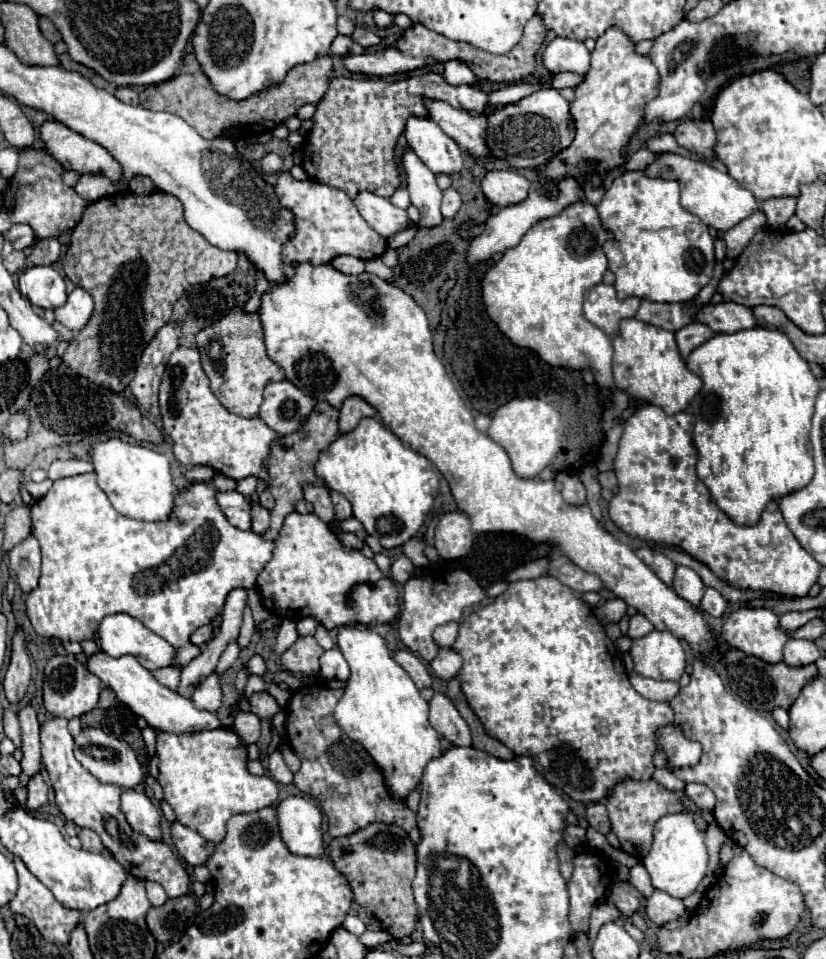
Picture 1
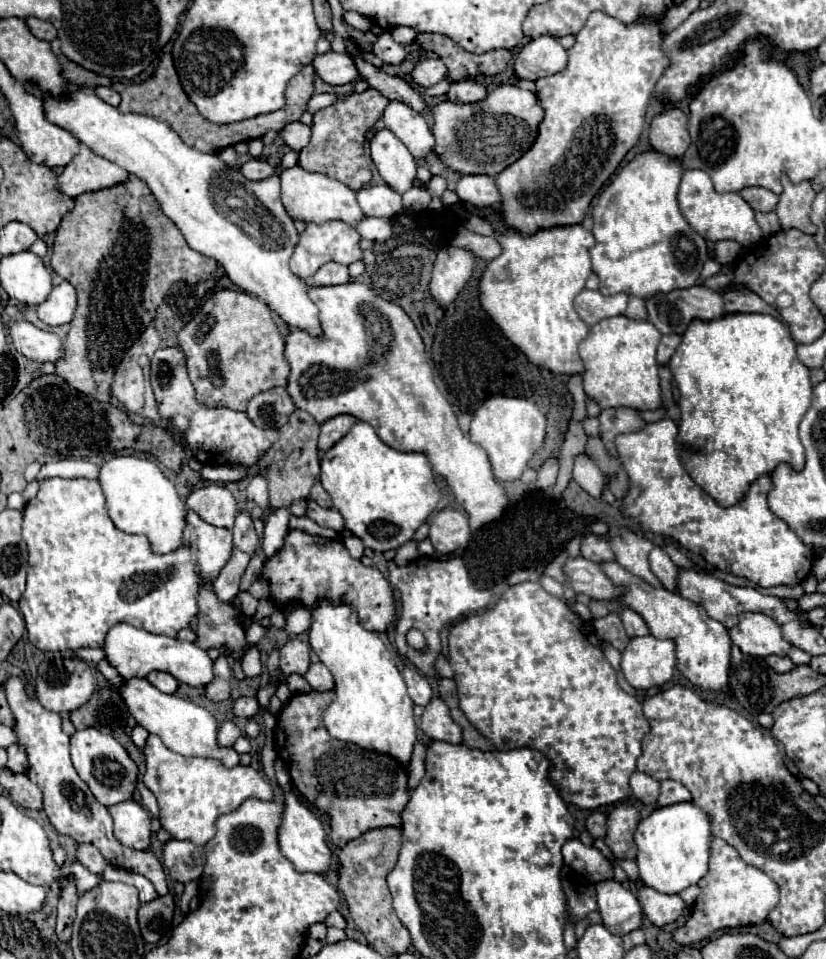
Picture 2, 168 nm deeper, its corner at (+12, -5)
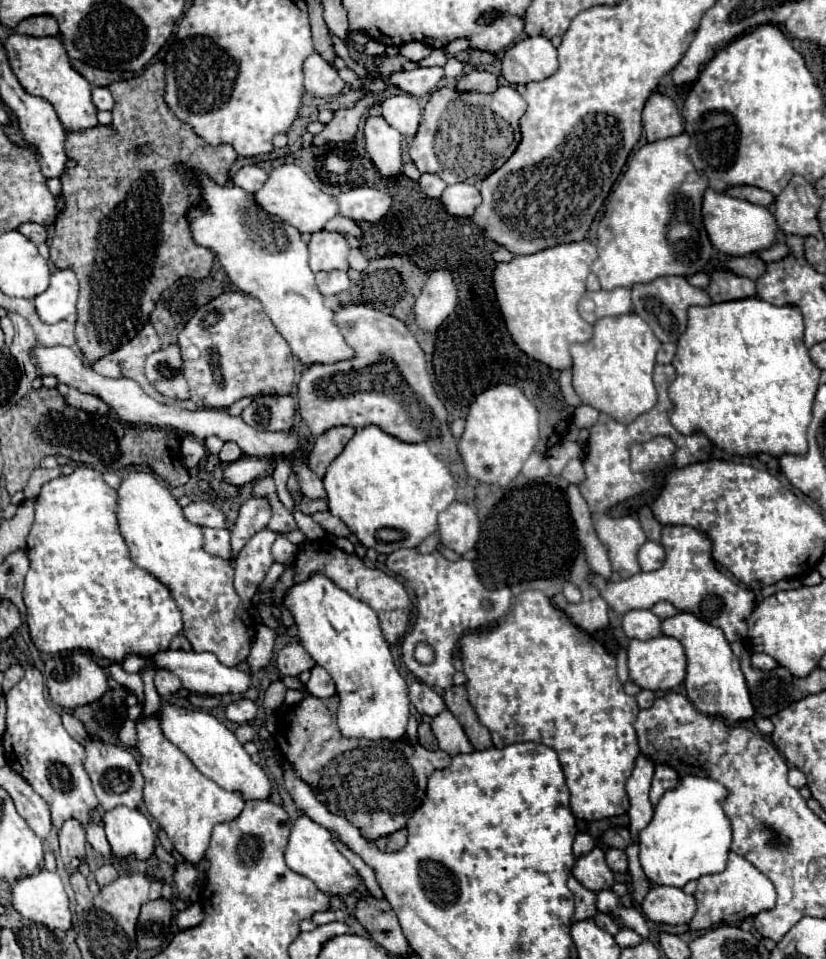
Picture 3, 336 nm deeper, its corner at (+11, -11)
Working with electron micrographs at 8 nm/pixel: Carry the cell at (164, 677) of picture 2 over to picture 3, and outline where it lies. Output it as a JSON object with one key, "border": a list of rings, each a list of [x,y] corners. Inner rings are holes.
{"border":[[[159,669],[155,673],[155,687],[157,687],[159,695],[171,695],[181,689],[181,679],[167,669]]]}

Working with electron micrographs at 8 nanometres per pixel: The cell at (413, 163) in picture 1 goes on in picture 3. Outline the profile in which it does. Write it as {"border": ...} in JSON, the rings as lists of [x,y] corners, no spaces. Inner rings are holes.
{"border":[[[369,115],[365,119],[367,153],[383,177],[393,177],[403,171],[401,133],[393,129],[383,117]]]}

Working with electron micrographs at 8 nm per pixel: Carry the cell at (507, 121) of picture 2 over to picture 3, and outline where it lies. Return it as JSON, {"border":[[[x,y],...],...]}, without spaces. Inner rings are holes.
{"border":[[[511,85],[497,87],[495,93],[459,93],[443,87],[431,93],[417,133],[407,145],[407,153],[421,173],[435,173],[445,183],[481,183],[497,171],[517,149],[521,139],[519,119],[527,103]]]}

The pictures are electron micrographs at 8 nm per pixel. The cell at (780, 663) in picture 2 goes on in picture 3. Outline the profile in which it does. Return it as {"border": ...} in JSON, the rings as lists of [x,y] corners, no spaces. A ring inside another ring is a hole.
{"border":[[[753,653],[753,655],[751,655],[751,665],[753,665],[755,669],[767,671],[767,669],[773,669],[773,667],[777,667],[777,661],[775,661],[773,657],[765,655],[765,653]]]}

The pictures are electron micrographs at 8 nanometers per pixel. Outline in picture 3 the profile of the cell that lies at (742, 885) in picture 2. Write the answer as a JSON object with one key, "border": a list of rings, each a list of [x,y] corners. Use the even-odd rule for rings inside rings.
{"border":[[[729,853],[725,871],[703,875],[697,883],[697,913],[691,921],[691,929],[707,929],[717,923],[735,923],[749,915],[757,915],[759,911],[775,907],[777,893],[771,879],[737,853]]]}

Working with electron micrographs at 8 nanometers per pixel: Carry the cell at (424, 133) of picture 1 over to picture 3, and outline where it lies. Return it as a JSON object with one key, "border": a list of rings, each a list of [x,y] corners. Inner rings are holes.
{"border":[[[391,95],[381,103],[381,107],[383,117],[391,127],[395,127],[407,137],[413,137],[417,133],[421,121],[421,107],[411,95]]]}

